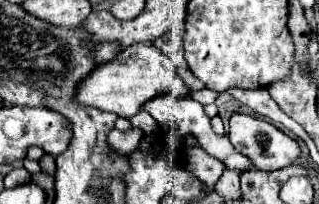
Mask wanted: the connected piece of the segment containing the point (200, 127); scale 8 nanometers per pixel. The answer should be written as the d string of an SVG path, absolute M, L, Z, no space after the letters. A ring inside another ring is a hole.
M162 93L162 95L154 97L154 99L150 99L146 105L148 105L148 113L156 119L163 133L176 133L180 139L184 135L194 135L200 141L202 149L208 149L210 155L222 159L227 168L236 169L240 172L253 168L252 162L246 156L238 154L235 149L232 149L232 145L230 145L230 141L228 141L226 135L216 135L214 133L214 129L210 125L210 117L204 113L204 109L202 109L202 105L198 101L192 101L192 97L174 99L174 97Z

